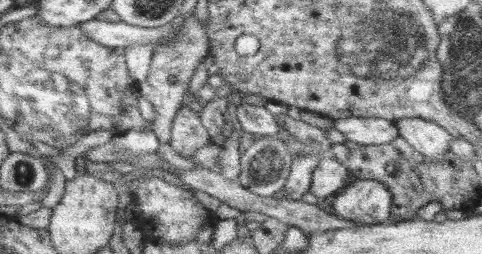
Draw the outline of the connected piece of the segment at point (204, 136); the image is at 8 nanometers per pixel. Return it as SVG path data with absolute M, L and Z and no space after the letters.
M188 103L179 112L174 123L170 145L181 156L190 158L205 145L213 143L212 133L202 120L201 113L189 108Z

